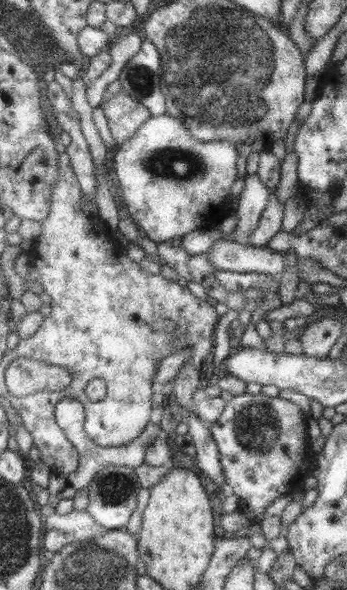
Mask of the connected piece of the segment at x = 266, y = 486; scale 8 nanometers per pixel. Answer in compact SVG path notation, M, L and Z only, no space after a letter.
M244 393L232 396L225 402L223 412L214 420L209 431L218 447L222 476L227 492L238 497L238 511L244 517L258 522L263 518L264 507L276 496L297 493L304 486L304 480L310 474L310 441L307 434L308 417L292 402L277 397L268 397L262 393L252 396Z

